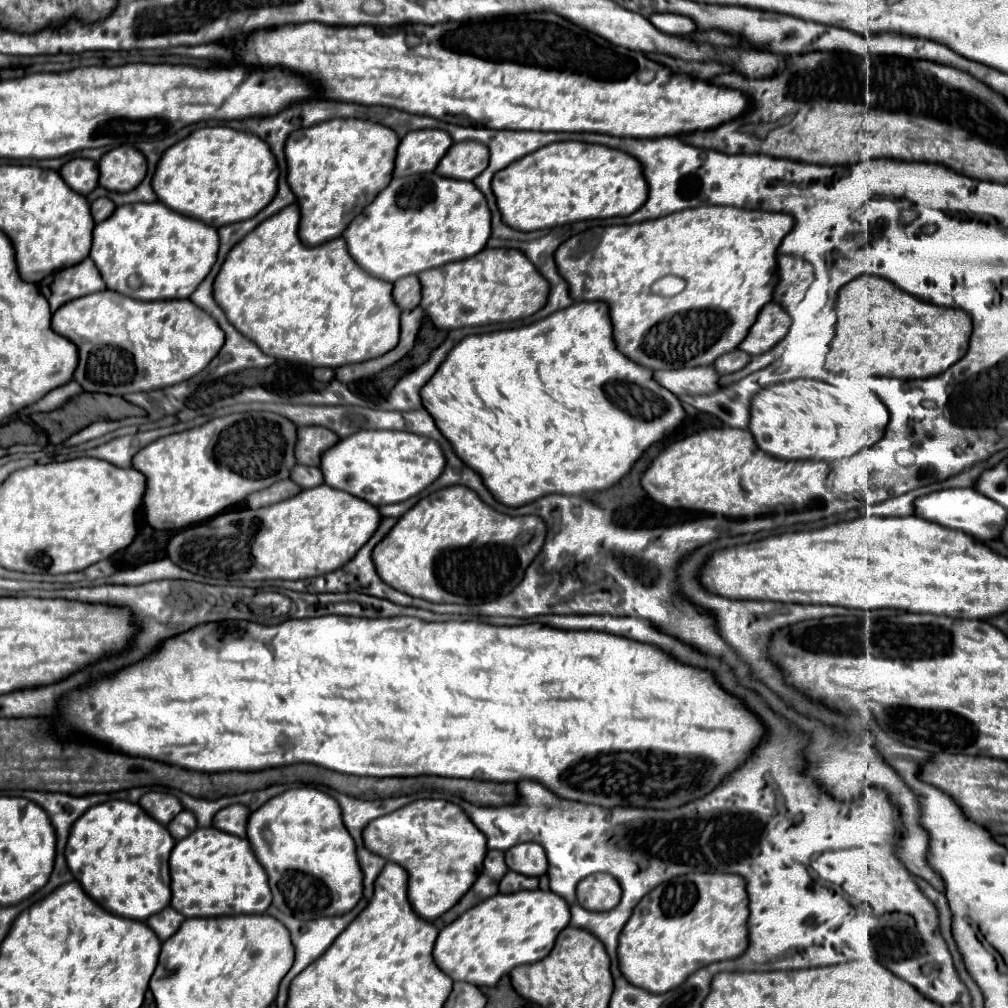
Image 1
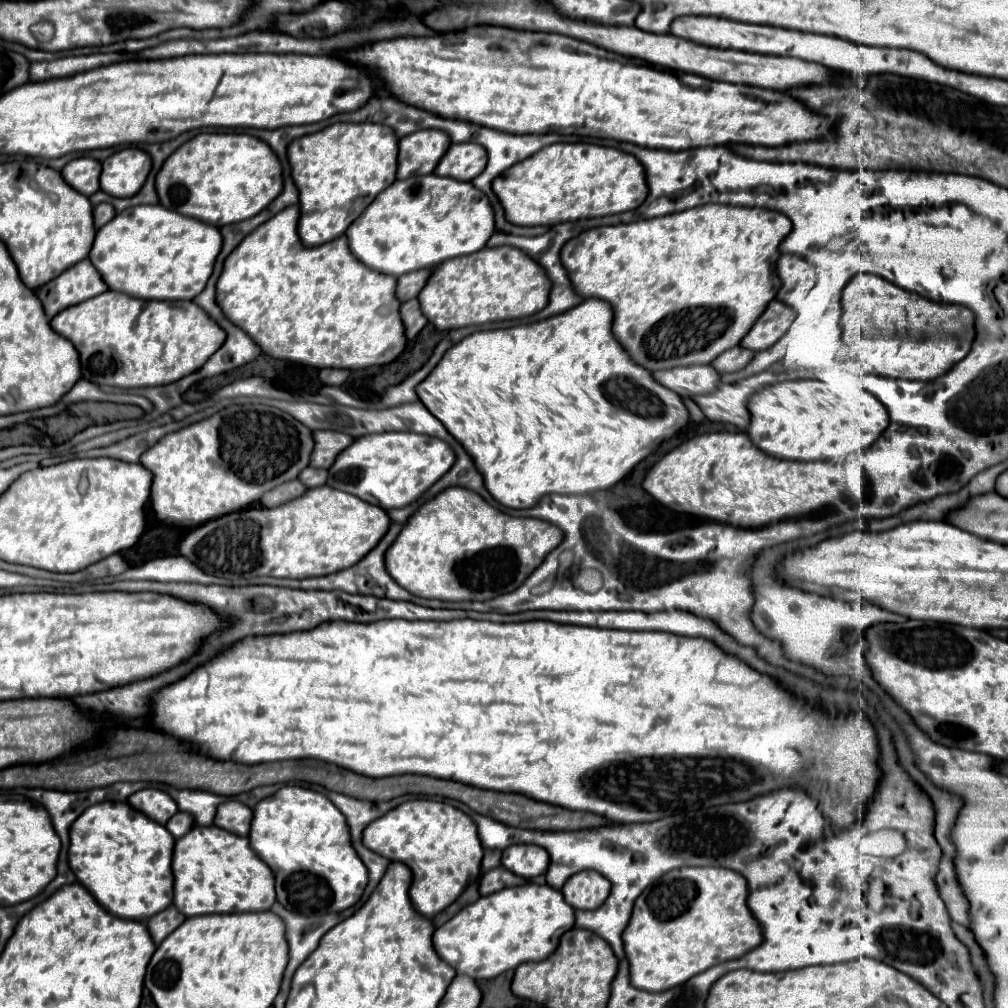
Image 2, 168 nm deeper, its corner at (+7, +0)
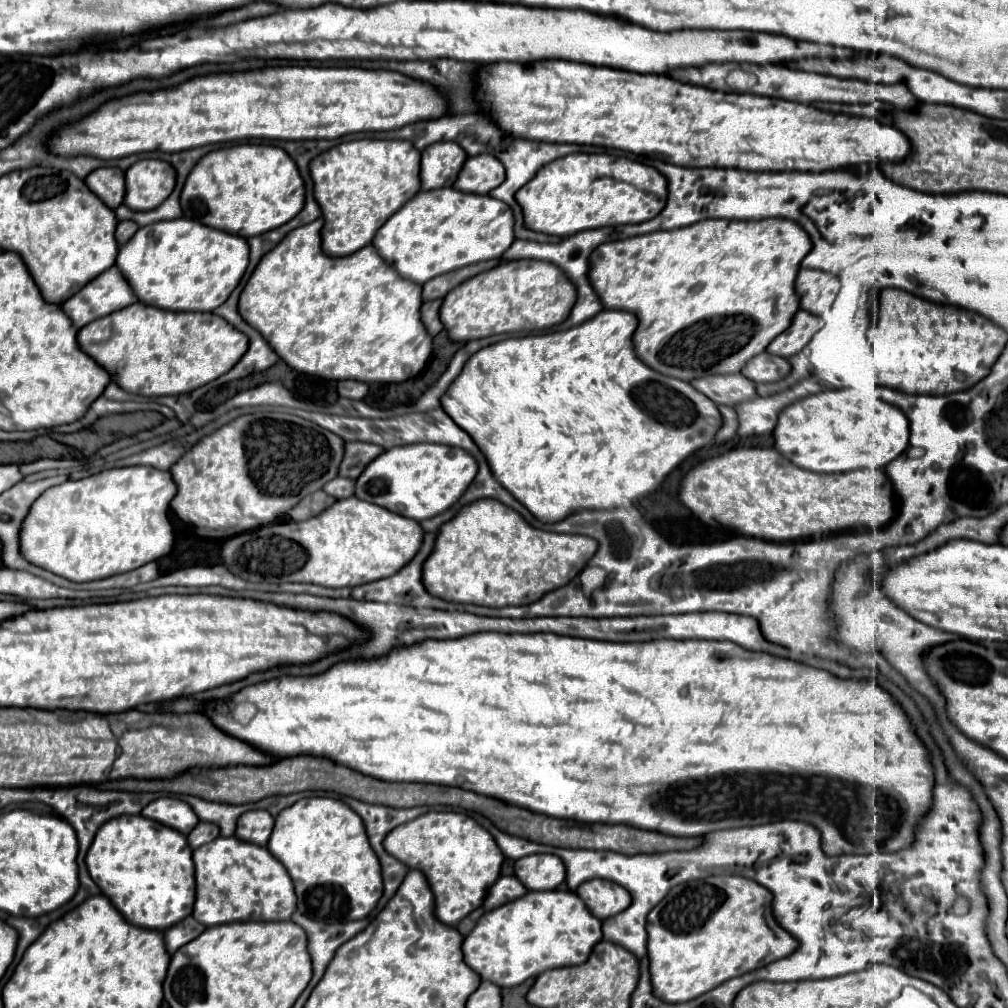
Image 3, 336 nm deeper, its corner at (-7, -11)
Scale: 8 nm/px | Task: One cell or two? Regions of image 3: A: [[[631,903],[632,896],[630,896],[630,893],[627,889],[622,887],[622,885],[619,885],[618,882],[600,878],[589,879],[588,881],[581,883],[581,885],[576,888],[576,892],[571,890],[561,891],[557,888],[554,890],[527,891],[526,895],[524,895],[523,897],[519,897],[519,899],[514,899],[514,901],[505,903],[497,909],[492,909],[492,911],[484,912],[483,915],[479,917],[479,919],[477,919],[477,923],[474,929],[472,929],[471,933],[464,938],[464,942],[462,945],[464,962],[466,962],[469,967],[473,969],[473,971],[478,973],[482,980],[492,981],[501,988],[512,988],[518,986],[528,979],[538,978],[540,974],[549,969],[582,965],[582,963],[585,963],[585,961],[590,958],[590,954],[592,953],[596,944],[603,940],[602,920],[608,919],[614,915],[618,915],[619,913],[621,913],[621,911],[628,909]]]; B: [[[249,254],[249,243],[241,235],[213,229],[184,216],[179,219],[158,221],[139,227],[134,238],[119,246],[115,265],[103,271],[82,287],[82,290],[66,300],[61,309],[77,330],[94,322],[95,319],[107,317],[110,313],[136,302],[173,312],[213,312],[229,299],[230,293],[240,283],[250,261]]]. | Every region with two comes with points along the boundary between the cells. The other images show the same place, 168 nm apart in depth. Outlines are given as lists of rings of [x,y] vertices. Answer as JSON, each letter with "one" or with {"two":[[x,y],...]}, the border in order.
{"A":{"two":[[576,892],[587,908],[601,920]]},"B":{"two":[[115,263],[127,282],[139,301]]}}

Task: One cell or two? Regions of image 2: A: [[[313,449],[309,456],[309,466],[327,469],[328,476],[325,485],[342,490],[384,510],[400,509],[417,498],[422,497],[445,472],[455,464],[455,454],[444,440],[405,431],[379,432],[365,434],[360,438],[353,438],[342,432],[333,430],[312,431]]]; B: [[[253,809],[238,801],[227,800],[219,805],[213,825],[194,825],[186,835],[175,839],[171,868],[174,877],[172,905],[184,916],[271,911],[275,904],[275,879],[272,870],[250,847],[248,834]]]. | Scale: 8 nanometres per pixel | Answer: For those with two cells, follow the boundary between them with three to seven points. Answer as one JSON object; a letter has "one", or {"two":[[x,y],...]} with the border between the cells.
{"A":{"two":[[354,438],[333,460],[328,469]]},"B":{"two":[[213,825],[230,831],[247,837]]}}

